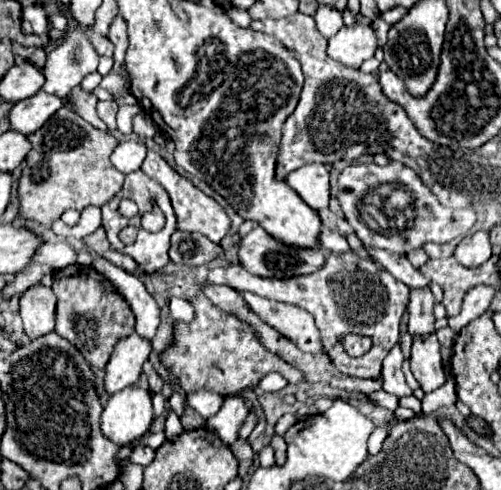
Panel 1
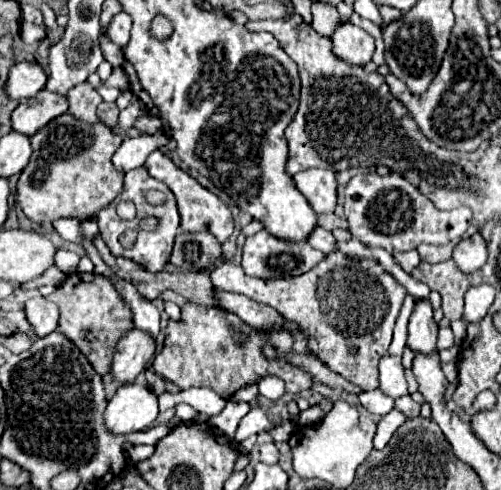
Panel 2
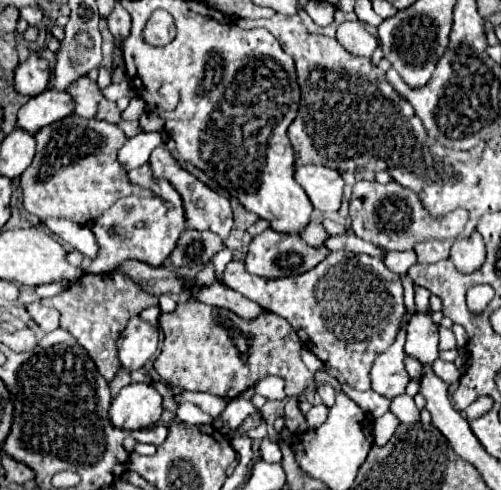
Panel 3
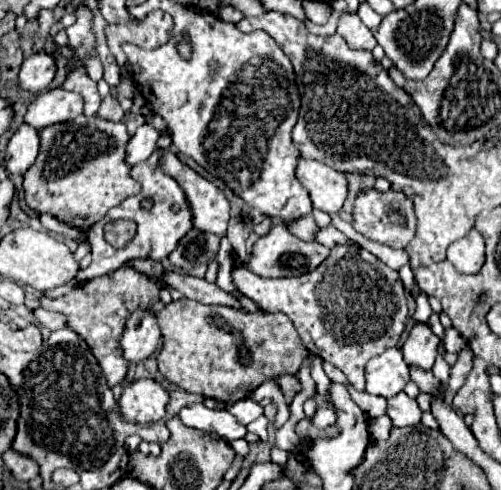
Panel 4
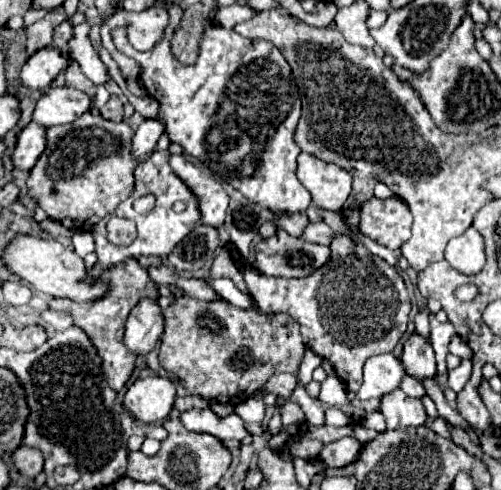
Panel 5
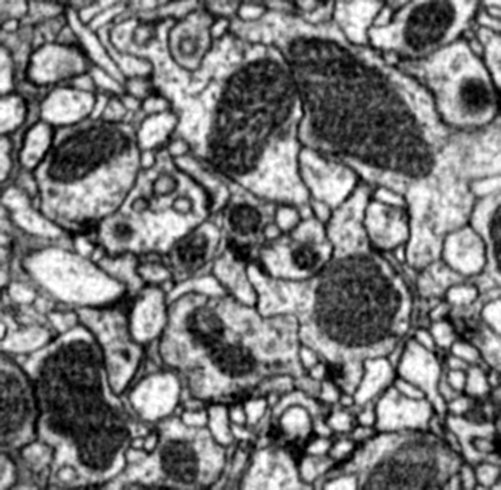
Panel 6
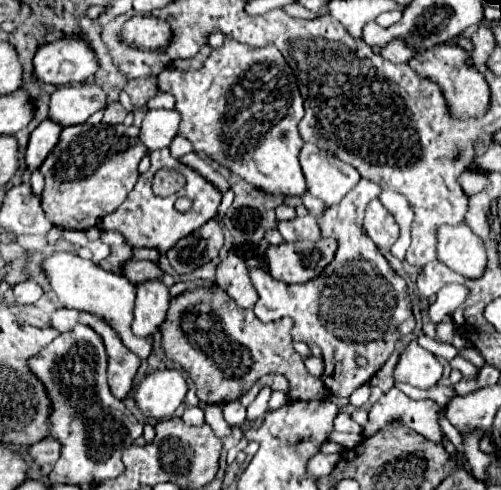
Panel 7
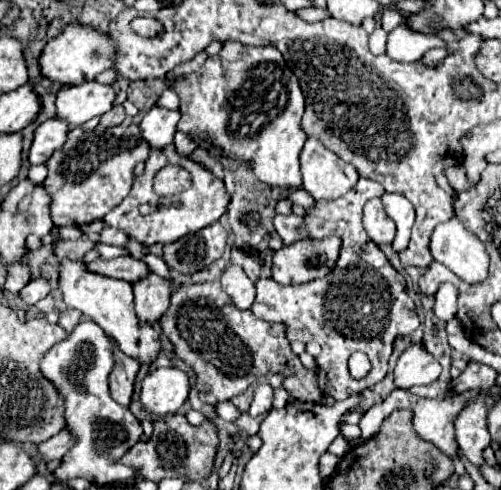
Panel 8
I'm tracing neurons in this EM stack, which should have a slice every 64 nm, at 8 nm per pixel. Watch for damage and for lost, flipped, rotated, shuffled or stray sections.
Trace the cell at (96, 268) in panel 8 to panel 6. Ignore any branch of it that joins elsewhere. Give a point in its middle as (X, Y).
(156, 274)

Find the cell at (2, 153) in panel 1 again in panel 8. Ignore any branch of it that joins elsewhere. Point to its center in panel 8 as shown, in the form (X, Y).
(50, 137)

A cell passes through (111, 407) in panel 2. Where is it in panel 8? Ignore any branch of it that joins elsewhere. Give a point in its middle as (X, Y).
(164, 391)

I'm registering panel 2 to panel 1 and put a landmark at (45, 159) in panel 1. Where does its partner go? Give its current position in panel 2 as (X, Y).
(41, 165)

